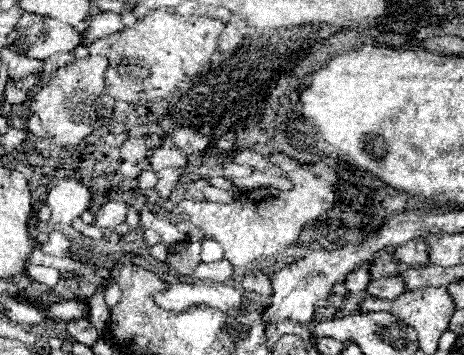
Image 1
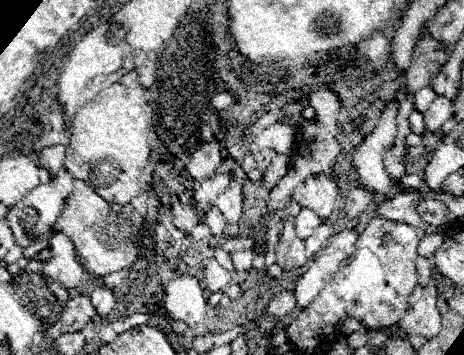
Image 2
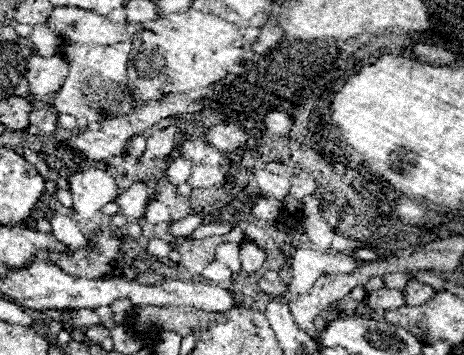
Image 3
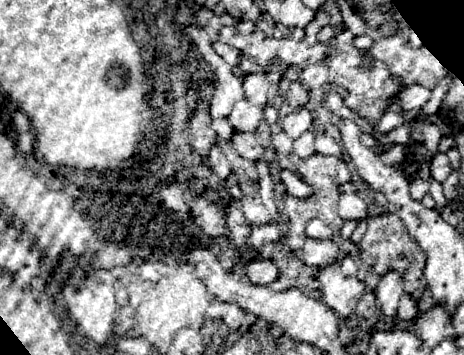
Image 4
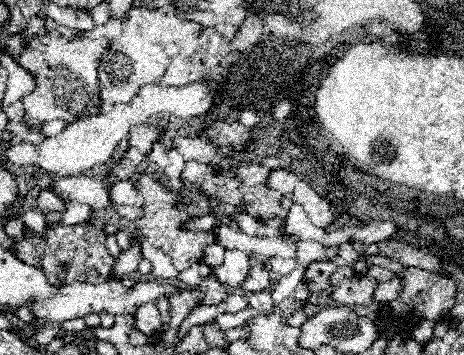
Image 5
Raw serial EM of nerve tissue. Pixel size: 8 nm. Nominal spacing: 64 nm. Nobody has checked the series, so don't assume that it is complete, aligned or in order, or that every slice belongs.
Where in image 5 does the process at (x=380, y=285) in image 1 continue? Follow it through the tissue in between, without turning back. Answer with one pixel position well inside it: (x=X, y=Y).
(x=354, y=290)

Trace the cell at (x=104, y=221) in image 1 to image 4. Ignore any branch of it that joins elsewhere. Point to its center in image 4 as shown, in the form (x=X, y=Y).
(x=317, y=252)

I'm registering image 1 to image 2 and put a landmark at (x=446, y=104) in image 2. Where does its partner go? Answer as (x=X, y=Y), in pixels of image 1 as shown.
(x=392, y=291)

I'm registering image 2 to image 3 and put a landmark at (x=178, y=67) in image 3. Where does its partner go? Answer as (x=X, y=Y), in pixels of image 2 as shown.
(x=119, y=153)

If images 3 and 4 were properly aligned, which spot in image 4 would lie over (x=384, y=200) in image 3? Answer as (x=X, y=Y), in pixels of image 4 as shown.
(x=160, y=65)

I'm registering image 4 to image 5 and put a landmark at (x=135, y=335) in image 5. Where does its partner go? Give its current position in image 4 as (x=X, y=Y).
(x=416, y=156)

